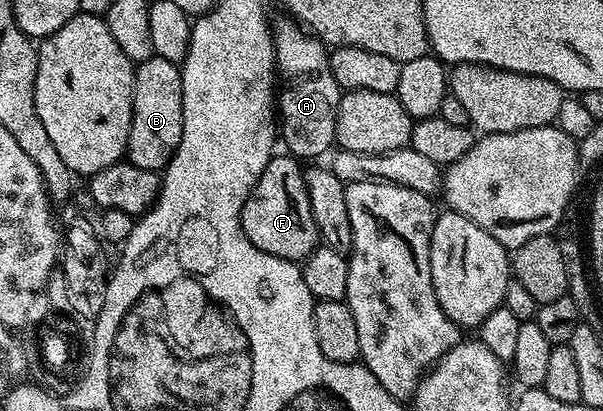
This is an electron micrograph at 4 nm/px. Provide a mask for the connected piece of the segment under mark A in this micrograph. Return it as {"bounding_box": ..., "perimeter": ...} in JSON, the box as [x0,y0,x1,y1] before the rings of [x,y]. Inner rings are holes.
{"bounding_box":[272,18,343,161],"perimeter":[[[285,18],[279,23],[275,22],[272,27],[274,58],[277,70],[281,72],[280,94],[276,99],[276,111],[280,116],[280,139],[286,142],[285,150],[293,158],[299,161],[318,161],[326,150],[329,152],[335,146],[336,113],[343,92],[336,77],[332,77],[330,51],[326,44],[307,34],[293,18]]]}

